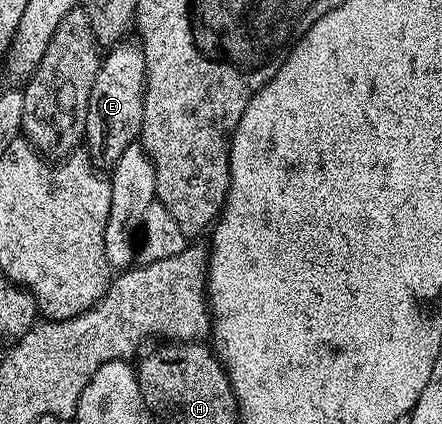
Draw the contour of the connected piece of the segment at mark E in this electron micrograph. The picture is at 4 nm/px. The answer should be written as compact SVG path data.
M119 42L106 49L99 62L93 90L89 90L83 140L85 151L96 166L115 165L117 158L136 141L143 124L143 88L147 84L143 50L138 43L125 43Z

